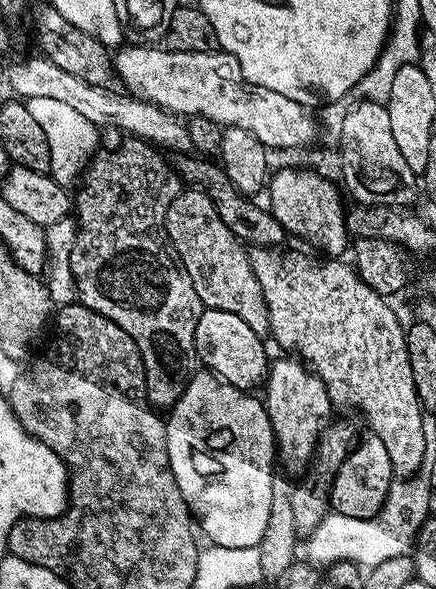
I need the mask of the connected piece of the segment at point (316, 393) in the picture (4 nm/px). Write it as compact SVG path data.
M283 355L280 361L272 360L265 378L267 397L265 404L271 430L275 436L275 452L288 474L306 472L318 445L319 436L333 417L333 406L325 391L325 383L312 373L302 361Z

